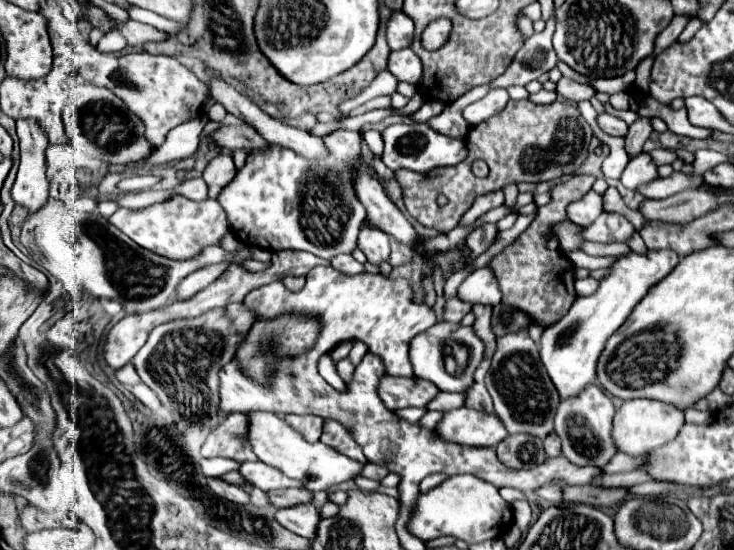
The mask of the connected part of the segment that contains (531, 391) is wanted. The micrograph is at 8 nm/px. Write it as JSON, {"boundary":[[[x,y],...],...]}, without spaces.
{"boundary":[[[527,330],[509,332],[497,338],[497,350],[487,374],[487,390],[493,398],[495,414],[505,422],[509,434],[523,432],[545,438],[553,430],[553,416],[561,398],[539,358],[537,344],[529,338]]]}

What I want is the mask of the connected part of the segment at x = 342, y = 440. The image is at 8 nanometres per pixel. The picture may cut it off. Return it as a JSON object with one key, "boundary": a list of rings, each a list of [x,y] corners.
{"boundary":[[[325,420],[323,424],[323,436],[321,436],[321,442],[335,448],[337,452],[345,454],[347,458],[351,460],[357,460],[361,464],[367,464],[367,458],[361,450],[361,446],[349,436],[349,432],[335,420]]]}

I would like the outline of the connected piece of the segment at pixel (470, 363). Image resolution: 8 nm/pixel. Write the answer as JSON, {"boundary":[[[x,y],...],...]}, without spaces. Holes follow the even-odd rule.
{"boundary":[[[437,322],[437,326],[433,326],[425,334],[419,334],[411,342],[411,364],[413,364],[417,378],[425,378],[429,382],[435,382],[443,392],[465,392],[473,386],[473,374],[475,374],[475,370],[483,358],[483,350],[485,350],[483,342],[475,336],[471,326],[465,328],[461,324]],[[451,342],[461,342],[469,350],[469,358],[467,358],[467,364],[463,368],[457,366],[457,362],[455,362]],[[475,344],[479,344],[479,348]]]}

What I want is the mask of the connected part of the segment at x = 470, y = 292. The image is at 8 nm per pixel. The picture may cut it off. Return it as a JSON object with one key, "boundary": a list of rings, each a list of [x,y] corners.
{"boundary":[[[485,266],[471,272],[459,286],[459,298],[471,304],[489,304],[489,306],[501,302],[501,290],[493,270]]]}

